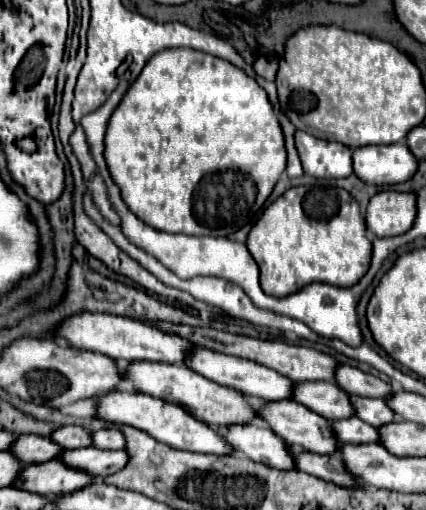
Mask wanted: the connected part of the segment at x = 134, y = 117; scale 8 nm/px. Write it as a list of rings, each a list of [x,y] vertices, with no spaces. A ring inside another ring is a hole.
[[[164,49],[156,53],[146,65],[144,71],[136,77],[136,81],[130,85],[118,107],[114,109],[112,117],[108,119],[106,137],[104,137],[104,159],[108,163],[108,171],[120,187],[120,195],[124,203],[130,207],[130,211],[140,217],[150,227],[156,227],[158,231],[168,233],[182,233],[182,235],[230,235],[242,225],[250,223],[260,211],[268,195],[272,193],[280,173],[286,169],[286,149],[284,149],[284,137],[278,123],[278,117],[260,85],[248,77],[238,67],[232,67],[232,63],[224,59],[216,59],[202,51],[192,49]]]

